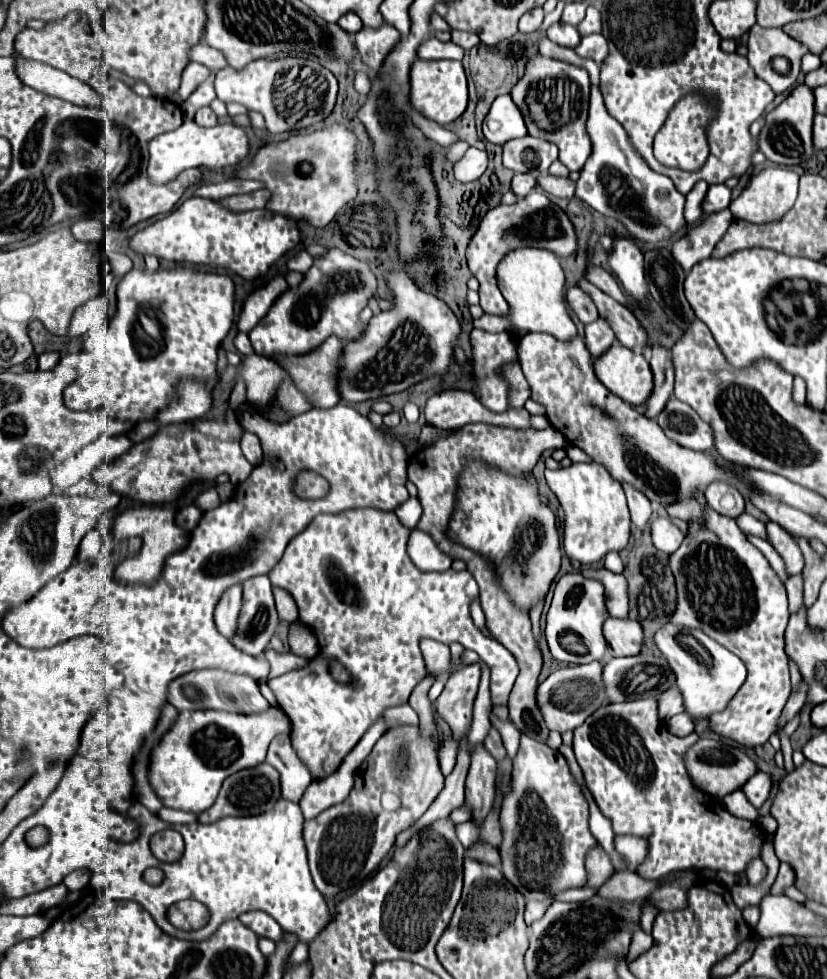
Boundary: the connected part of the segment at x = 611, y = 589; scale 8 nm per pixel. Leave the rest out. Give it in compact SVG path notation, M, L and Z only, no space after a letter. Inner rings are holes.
M606 568L600 570L584 570L584 576L590 580L598 580L604 586L606 594L606 610L612 618L626 618L628 616L628 588L626 578L622 574L614 574Z

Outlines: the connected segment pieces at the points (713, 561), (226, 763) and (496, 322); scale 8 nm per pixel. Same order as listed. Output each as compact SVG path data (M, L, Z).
M698 492L694 498L702 506L702 518L688 522L688 534L682 546L668 558L668 566L676 578L676 594L678 594L676 610L670 620L674 624L682 624L688 628L700 628L704 634L712 636L716 642L720 642L724 648L728 648L736 656L744 656L744 664L748 668L746 682L736 692L736 696L728 702L728 706L722 712L714 712L708 718L708 722L710 722L710 730L718 736L730 738L746 748L764 746L770 734L774 732L774 724L792 690L788 660L784 654L784 630L790 616L786 588L784 588L784 582L768 564L768 560L764 558L764 554L748 542L746 534L736 526L732 518L712 510L706 504L704 492Z
M276 706L248 716L222 710L182 710L150 752L150 786L166 808L200 814L214 804L222 782L230 774L262 764L270 740L288 730L286 714Z
M516 248L498 264L498 286L510 304L508 318L478 318L474 328L486 332L506 332L512 328L528 332L548 332L560 340L576 336L576 326L564 302L564 272L558 258L542 248Z

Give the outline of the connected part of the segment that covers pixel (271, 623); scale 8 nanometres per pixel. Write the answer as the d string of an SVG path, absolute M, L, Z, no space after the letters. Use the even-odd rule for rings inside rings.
M256 576L242 582L242 588L242 610L238 616L236 634L230 642L242 652L258 656L264 652L278 626L272 584L268 576Z

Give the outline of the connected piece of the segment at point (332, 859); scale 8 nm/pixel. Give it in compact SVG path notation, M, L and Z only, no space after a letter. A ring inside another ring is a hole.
M434 712L434 722L438 734L430 738L422 736L418 726L386 730L358 768L348 798L304 822L302 836L308 850L310 872L316 888L324 896L334 898L342 890L358 888L390 852L396 836L414 826L442 790L444 776L440 772L438 748L444 740L452 738L452 730L438 712ZM400 756L406 756L408 766L404 770L396 770L396 760L400 760Z

